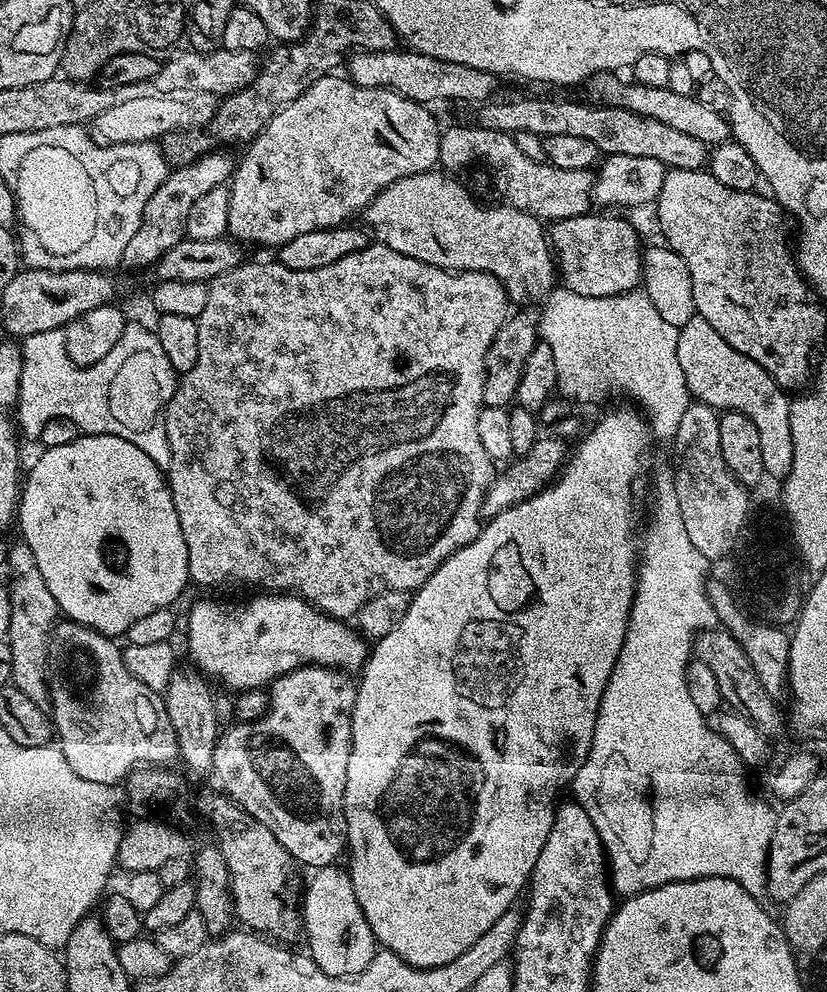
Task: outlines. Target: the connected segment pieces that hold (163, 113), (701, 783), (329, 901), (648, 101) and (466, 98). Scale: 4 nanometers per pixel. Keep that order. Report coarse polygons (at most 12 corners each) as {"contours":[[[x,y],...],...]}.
{"contours":[[[207,90],[138,94],[90,122],[102,144],[146,144],[203,129]],[[652,472],[626,638],[570,792],[621,897],[768,896],[776,812],[694,706],[717,623]],[[340,866],[304,892],[307,955],[331,976],[358,974],[378,950]],[[616,72],[586,80],[597,104],[634,110],[698,142],[723,144],[725,113],[695,95],[642,86]],[[411,50],[353,51],[347,75],[436,106],[491,101],[497,77]]]}

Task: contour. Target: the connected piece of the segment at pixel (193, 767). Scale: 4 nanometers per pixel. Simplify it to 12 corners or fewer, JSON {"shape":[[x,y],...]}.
{"shape":[[173,672],[162,699],[179,763],[212,772],[214,690]]}

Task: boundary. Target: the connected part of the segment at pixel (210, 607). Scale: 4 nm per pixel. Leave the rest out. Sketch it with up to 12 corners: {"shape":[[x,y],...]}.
{"shape":[[295,594],[200,600],[188,652],[239,694],[363,669],[359,631]]}

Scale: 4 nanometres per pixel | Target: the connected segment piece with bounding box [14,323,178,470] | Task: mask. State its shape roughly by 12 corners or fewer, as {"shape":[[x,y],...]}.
{"shape":[[129,323],[80,368],[61,329],[23,337],[19,431],[50,418],[172,467],[178,373]]}

